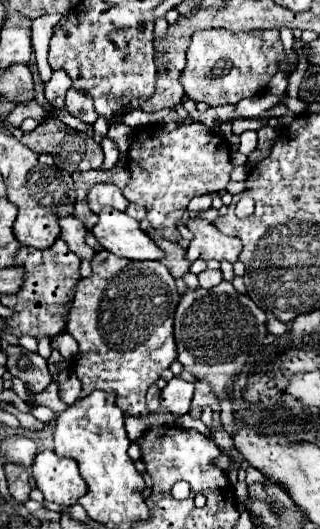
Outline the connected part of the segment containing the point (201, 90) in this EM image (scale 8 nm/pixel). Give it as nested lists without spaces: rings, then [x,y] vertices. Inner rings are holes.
[[[198,30],[192,36],[192,42],[186,52],[182,86],[186,96],[196,102],[206,102],[210,106],[236,104],[242,98],[266,92],[270,78],[278,72],[280,60],[286,60],[286,54],[282,50],[278,30]]]

